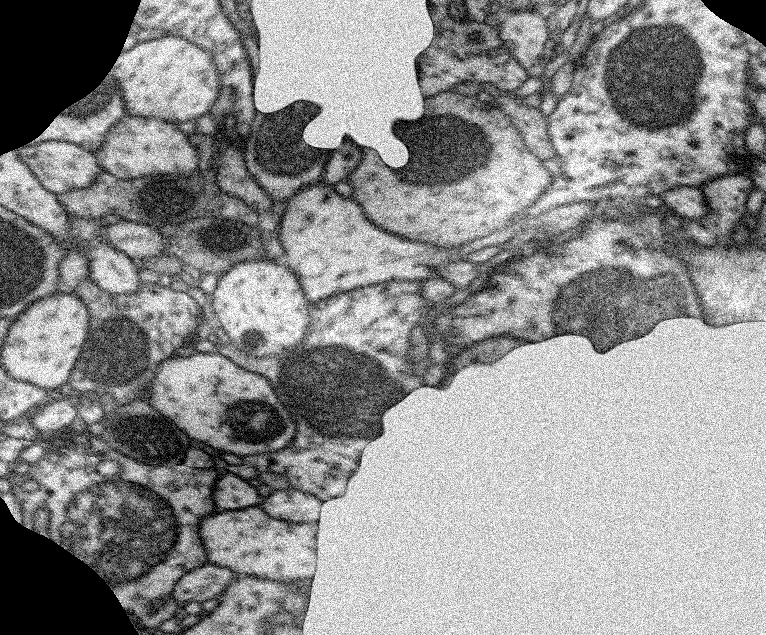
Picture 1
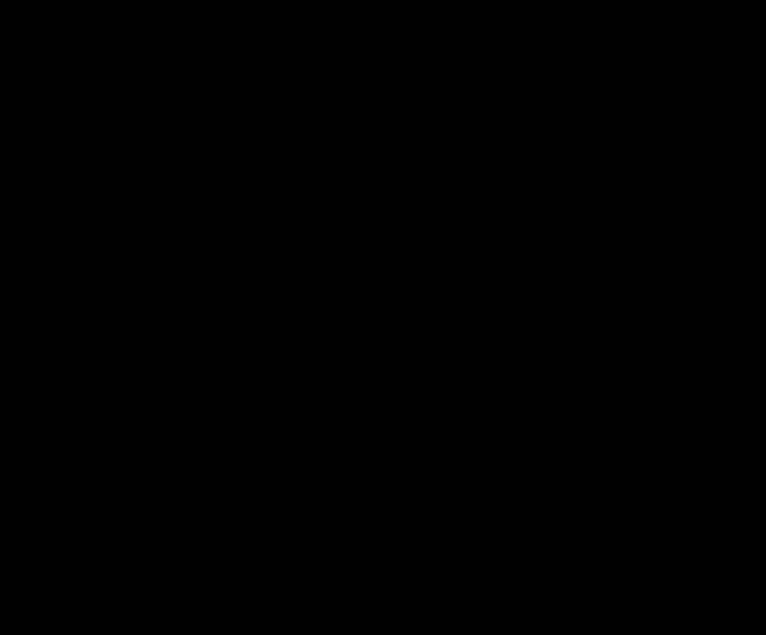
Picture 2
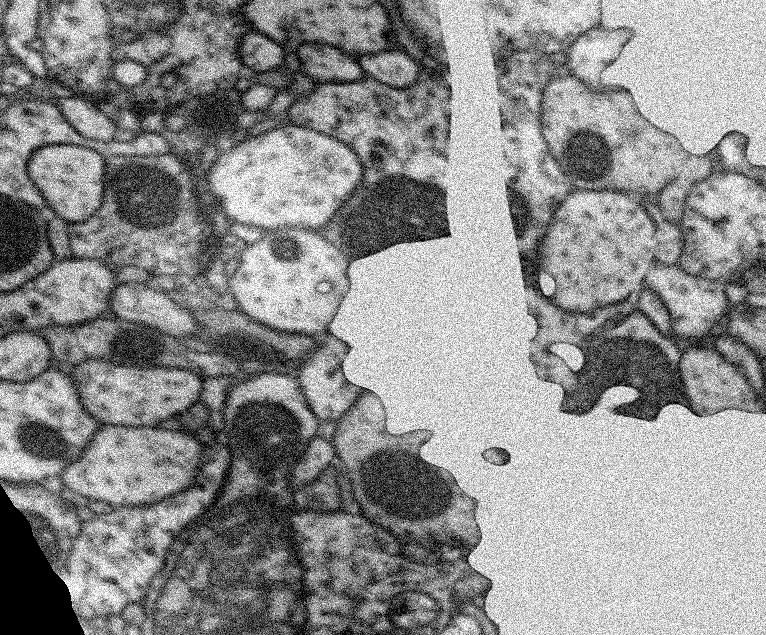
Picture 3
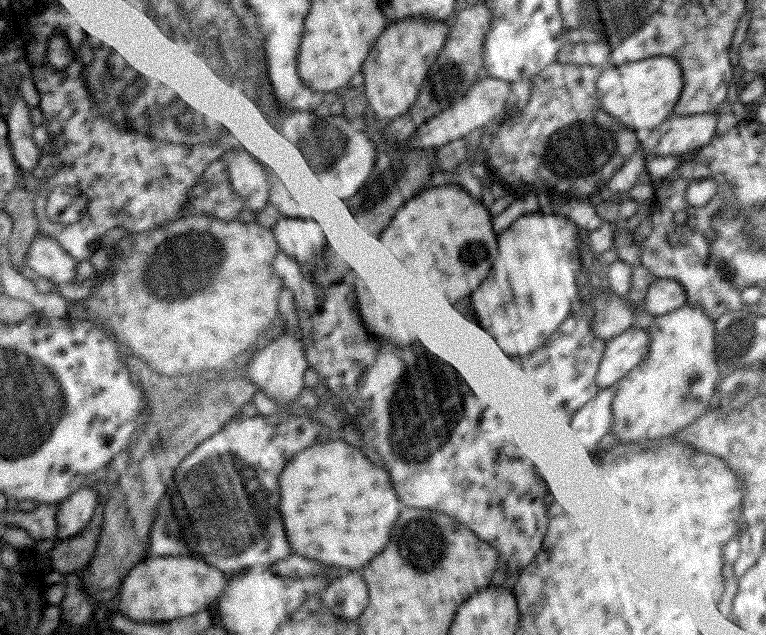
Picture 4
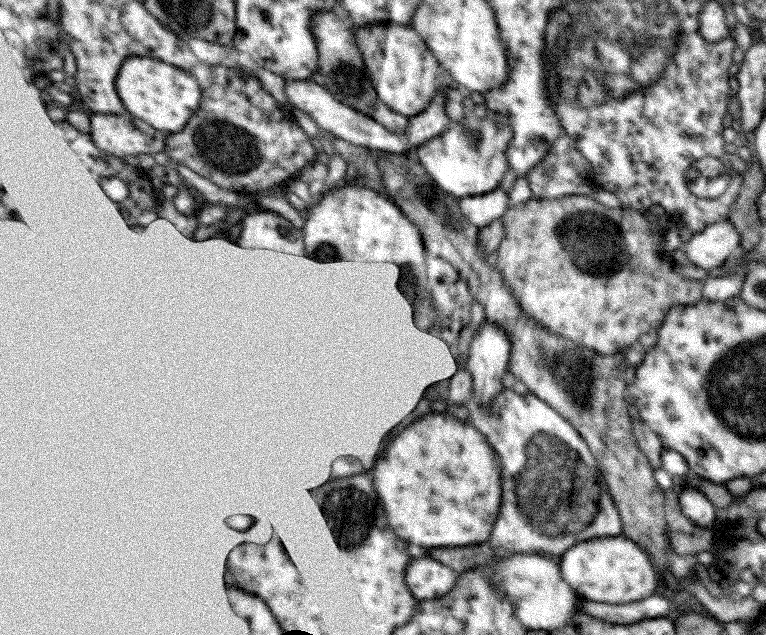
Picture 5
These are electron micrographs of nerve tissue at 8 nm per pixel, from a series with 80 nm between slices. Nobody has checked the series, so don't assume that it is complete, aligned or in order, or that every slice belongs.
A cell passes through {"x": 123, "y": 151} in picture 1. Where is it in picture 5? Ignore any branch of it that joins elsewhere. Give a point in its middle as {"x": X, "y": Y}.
{"x": 404, "y": 71}

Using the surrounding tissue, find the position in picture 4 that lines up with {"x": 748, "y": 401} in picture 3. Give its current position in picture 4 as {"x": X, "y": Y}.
{"x": 151, "y": 616}

